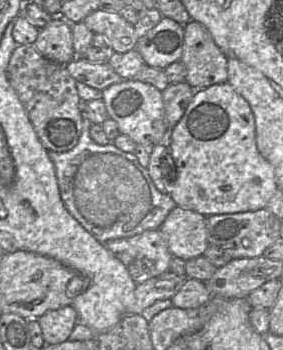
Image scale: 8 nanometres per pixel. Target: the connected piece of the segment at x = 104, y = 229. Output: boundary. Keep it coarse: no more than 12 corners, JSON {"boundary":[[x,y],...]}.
{"boundary":[[97,144],[48,151],[61,199],[98,241],[158,230],[177,204]]}

